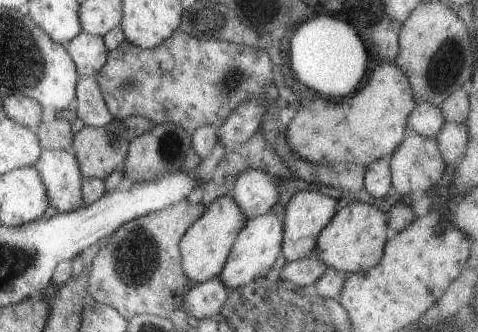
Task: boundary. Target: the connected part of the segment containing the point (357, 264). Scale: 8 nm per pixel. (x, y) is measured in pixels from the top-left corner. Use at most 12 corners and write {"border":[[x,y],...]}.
{"border":[[352,202],[320,232],[313,253],[348,275],[382,259],[416,218]]}

